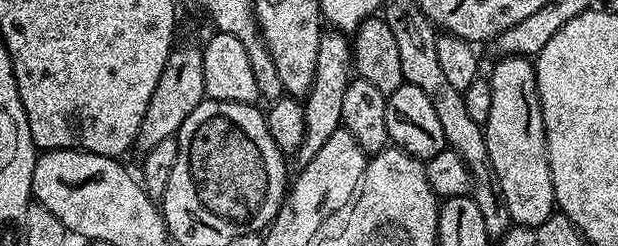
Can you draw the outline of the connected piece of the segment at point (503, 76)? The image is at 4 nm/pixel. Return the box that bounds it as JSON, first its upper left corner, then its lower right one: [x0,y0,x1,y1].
[484,55,555,227]

